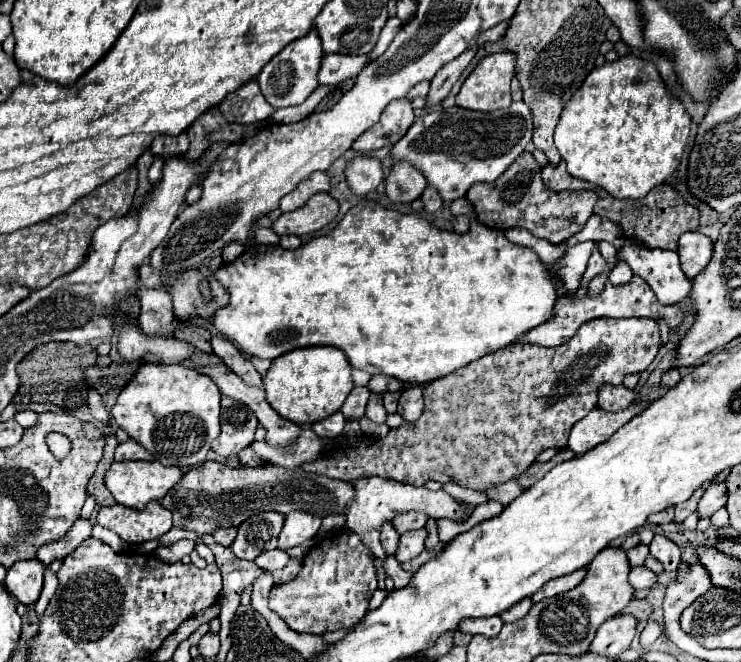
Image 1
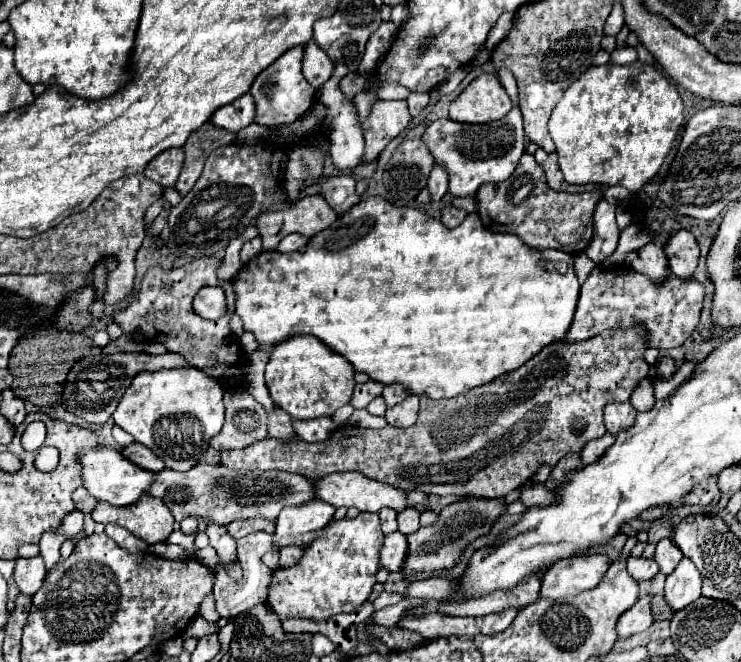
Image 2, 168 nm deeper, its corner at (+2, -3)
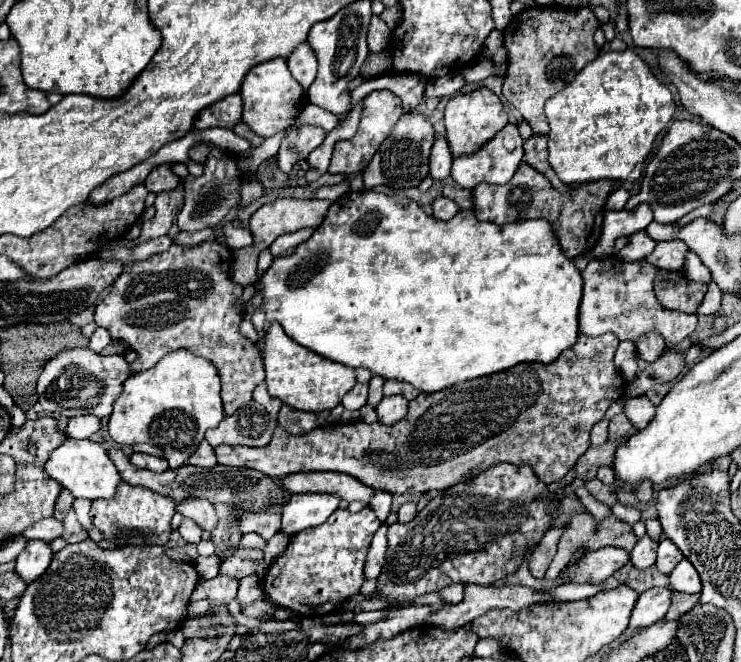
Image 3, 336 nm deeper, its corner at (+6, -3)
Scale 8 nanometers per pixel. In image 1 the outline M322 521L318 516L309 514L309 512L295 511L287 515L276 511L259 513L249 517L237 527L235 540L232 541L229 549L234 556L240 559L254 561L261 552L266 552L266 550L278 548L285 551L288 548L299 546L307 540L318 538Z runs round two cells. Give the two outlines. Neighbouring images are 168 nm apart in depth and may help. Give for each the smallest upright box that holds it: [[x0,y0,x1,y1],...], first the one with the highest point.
[[229,511,285,561],[277,511,323,550]]

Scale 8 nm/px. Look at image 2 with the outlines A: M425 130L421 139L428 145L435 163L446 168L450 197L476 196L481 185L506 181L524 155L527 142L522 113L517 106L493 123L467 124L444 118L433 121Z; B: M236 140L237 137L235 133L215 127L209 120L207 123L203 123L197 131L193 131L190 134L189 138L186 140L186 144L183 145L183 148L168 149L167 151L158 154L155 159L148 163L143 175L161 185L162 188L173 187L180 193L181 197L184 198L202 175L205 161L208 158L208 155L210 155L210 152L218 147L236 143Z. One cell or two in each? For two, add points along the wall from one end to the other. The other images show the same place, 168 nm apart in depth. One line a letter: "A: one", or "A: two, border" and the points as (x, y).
A: one
B: two, border (183, 148), (183, 165), (173, 187)

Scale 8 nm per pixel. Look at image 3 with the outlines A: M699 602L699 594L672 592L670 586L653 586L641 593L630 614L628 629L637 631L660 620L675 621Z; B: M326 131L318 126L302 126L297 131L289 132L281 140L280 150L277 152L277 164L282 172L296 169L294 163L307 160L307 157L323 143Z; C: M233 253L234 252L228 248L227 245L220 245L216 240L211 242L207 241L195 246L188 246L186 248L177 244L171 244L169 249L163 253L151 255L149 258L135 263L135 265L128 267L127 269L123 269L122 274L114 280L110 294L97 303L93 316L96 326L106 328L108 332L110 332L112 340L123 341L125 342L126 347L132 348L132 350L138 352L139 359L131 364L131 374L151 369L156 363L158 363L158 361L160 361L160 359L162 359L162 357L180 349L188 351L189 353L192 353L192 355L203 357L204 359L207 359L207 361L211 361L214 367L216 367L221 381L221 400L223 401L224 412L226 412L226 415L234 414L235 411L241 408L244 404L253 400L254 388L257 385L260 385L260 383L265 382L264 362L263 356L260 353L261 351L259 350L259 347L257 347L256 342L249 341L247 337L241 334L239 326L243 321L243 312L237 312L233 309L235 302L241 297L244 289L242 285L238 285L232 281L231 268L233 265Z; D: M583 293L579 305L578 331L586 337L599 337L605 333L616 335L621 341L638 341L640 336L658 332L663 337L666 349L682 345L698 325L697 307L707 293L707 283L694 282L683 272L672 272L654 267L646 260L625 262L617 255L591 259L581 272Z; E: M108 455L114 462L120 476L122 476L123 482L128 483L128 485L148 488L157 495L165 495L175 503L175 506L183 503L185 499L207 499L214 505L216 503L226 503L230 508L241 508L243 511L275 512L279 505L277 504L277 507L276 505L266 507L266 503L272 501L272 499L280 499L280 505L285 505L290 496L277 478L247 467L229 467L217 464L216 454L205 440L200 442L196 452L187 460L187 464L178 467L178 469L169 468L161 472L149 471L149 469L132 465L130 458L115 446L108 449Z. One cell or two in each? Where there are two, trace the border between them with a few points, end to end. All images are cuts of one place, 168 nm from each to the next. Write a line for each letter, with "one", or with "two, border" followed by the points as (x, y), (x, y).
A: two, border (673, 592), (670, 595), (669, 607), (663, 619)
B: one
C: one
D: two, border (683, 276), (677, 283), (659, 275), (653, 282), (655, 297), (667, 308), (695, 314)
E: two, border (187, 464), (201, 467), (210, 467), (217, 464)

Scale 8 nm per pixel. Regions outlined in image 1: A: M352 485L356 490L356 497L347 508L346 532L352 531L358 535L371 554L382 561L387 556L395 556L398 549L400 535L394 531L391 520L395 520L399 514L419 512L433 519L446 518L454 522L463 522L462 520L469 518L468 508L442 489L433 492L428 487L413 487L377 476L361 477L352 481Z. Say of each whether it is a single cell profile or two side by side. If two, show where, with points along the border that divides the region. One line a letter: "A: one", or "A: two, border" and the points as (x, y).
A: two, border (390, 522), (387, 521), (381, 527), (379, 536), (380, 547), (387, 555)

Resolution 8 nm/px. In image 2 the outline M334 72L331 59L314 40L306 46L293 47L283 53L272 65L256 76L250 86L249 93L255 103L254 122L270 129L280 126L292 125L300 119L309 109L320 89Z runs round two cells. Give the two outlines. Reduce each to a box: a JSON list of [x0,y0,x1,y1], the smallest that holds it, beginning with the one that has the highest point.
[[302,40,334,89],[249,46,317,129]]

